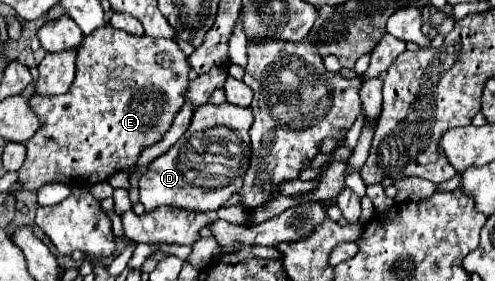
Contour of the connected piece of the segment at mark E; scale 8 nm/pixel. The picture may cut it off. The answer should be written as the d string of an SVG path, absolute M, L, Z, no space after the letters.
M109 24L105 30L85 36L77 54L77 74L69 92L63 96L31 98L31 104L37 116L43 118L45 128L25 142L27 158L19 170L19 182L25 190L39 190L47 182L89 188L107 180L115 172L135 168L141 152L163 140L163 134L169 130L173 118L185 104L189 70L191 64L175 40L131 36Z

